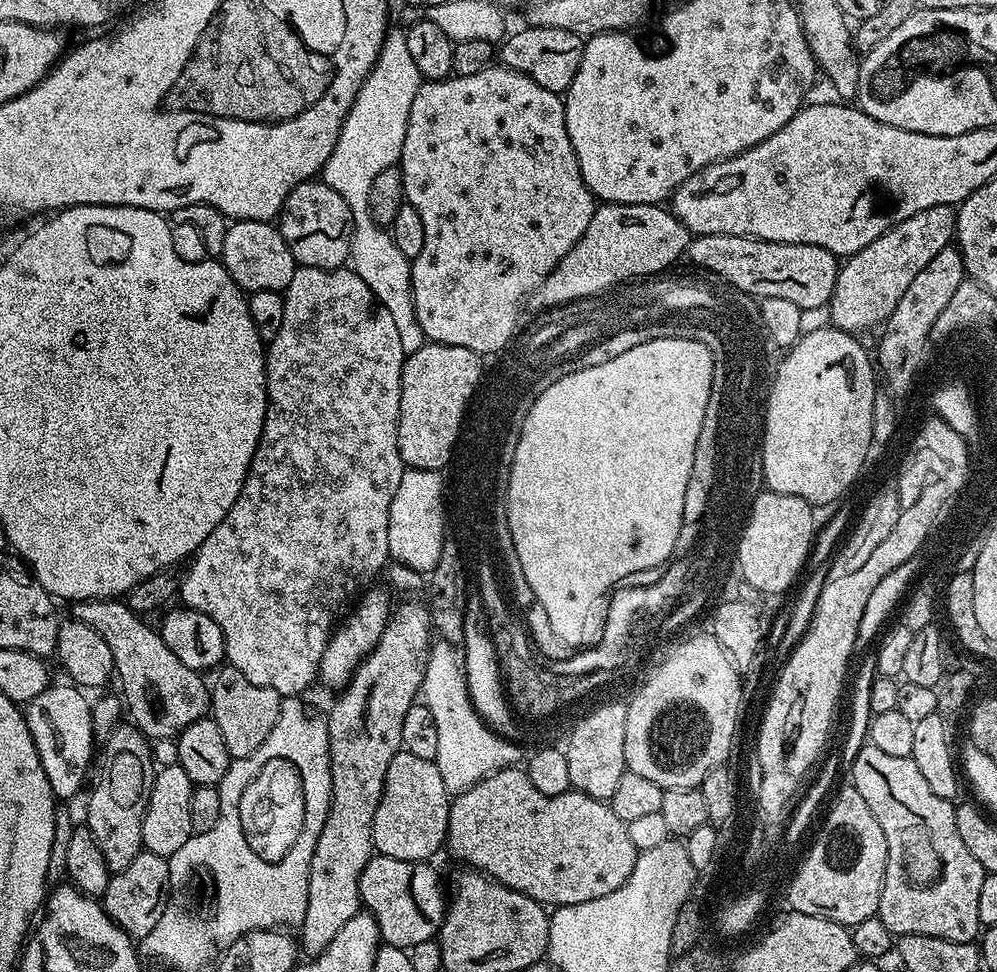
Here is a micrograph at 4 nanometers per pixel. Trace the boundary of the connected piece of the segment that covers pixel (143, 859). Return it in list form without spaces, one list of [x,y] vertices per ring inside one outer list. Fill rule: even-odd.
[[[141,851],[126,870],[109,875],[108,885],[102,897],[104,913],[111,918],[126,935],[142,938],[158,926],[164,916],[165,908],[169,907],[168,891],[173,891],[170,882],[170,866],[167,859],[153,852]]]

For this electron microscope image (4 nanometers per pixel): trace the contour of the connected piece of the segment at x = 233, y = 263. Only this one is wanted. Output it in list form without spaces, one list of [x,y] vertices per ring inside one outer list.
[[[237,220],[229,223],[226,242],[222,242],[222,254],[219,259],[230,278],[234,278],[234,282],[238,282],[238,286],[244,289],[245,293],[258,290],[283,292],[290,286],[290,278],[294,278],[298,267],[279,227],[267,220]]]

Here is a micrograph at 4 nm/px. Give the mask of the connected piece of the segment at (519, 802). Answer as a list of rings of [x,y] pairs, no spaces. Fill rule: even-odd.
[[[520,766],[503,768],[494,774],[490,774],[484,780],[479,780],[474,786],[470,786],[466,791],[459,793],[449,803],[446,848],[447,851],[452,851],[464,863],[461,865],[477,872],[483,872],[484,875],[500,884],[504,884],[510,890],[518,890],[545,906],[581,904],[582,902],[590,902],[594,898],[606,898],[606,894],[614,894],[614,890],[618,890],[618,886],[626,883],[630,878],[630,874],[636,871],[636,858],[638,855],[634,842],[630,842],[627,824],[624,823],[622,818],[618,818],[618,814],[614,814],[611,803],[595,800],[587,796],[585,792],[575,790],[554,794],[553,796],[541,794],[540,791],[534,790],[534,782],[530,782],[527,771]]]

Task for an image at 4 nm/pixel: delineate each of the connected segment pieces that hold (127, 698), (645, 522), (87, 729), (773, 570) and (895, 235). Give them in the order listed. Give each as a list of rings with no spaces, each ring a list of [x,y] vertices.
[[[123,599],[77,600],[71,608],[71,619],[98,630],[98,634],[106,638],[106,646],[110,646],[112,655],[115,679],[120,679],[119,691],[122,693],[127,719],[149,741],[171,741],[179,737],[186,726],[209,715],[210,688],[205,677],[190,666],[185,666],[171,652],[170,646],[162,642],[159,631],[144,621],[147,619],[130,611]]]
[[[682,337],[658,338],[634,346],[634,350],[626,350],[626,354],[610,358],[610,362],[602,362],[602,366],[590,366],[558,378],[553,385],[542,390],[534,406],[530,406],[508,475],[509,532],[513,536],[518,562],[521,563],[522,574],[525,575],[535,603],[540,604],[542,610],[546,610],[546,618],[553,620],[554,631],[561,638],[566,638],[566,642],[570,642],[573,649],[583,650],[596,645],[603,638],[604,625],[600,622],[583,624],[580,620],[560,621],[556,612],[584,612],[587,608],[594,607],[600,599],[604,600],[621,582],[627,581],[624,580],[627,576],[632,576],[635,572],[644,572],[647,568],[656,568],[659,564],[667,565],[672,560],[672,551],[675,550],[680,536],[682,537],[686,482],[690,482],[690,466],[694,462],[699,428],[702,426],[703,415],[706,414],[707,399],[710,398],[711,374],[711,351],[702,342]]]
[[[49,685],[24,708],[27,728],[42,762],[46,782],[50,782],[50,790],[60,802],[68,802],[64,800],[79,794],[80,787],[92,768],[92,754],[96,749],[92,732],[91,701],[89,698],[87,700],[87,695],[79,687],[65,685]]]
[[[790,494],[790,500],[778,502],[774,512],[766,500],[758,499],[756,504],[756,524],[745,533],[741,545],[734,549],[734,556],[740,563],[740,576],[760,594],[765,592],[784,592],[792,583],[801,579],[800,571],[810,559],[813,541],[817,536],[818,521],[813,505],[802,498]]]
[[[951,204],[930,206],[930,210],[918,210],[918,214],[898,222],[893,228],[886,230],[886,234],[874,238],[870,246],[862,246],[862,250],[847,257],[839,265],[832,298],[826,305],[831,327],[853,334],[868,332],[871,328],[879,329],[884,321],[890,318],[890,314],[894,314],[894,306],[898,306],[902,294],[906,294],[906,286],[914,282],[919,272],[926,270],[926,265],[938,255],[938,250],[947,248],[953,243],[955,235],[956,208]]]

